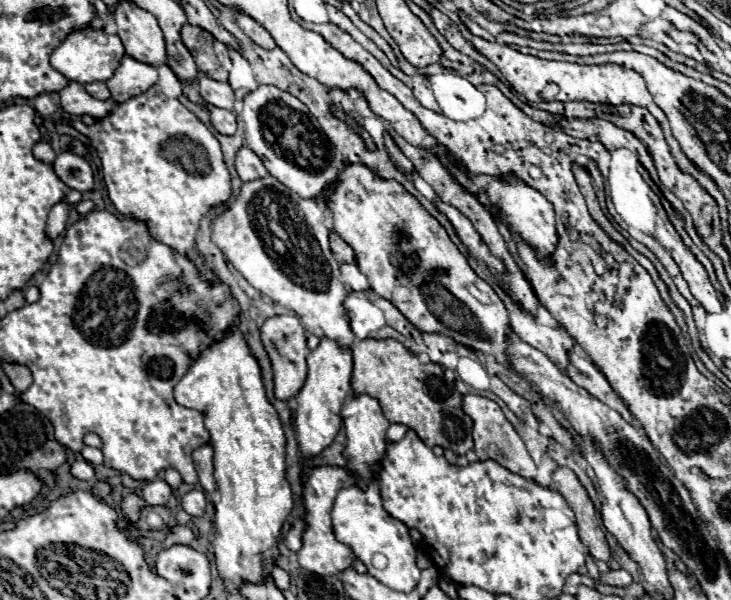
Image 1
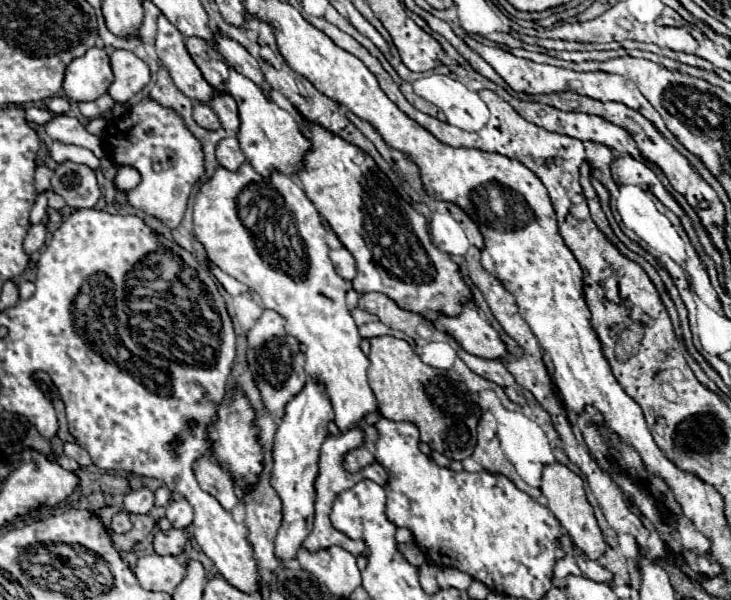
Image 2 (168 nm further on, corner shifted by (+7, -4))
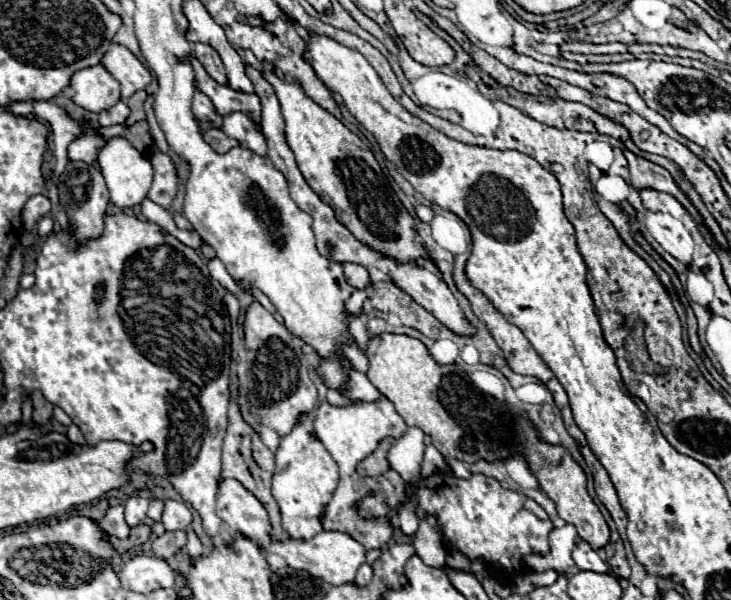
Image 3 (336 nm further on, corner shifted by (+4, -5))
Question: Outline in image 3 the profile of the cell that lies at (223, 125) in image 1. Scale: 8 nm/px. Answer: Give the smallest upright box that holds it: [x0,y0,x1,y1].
[192,91,218,123]

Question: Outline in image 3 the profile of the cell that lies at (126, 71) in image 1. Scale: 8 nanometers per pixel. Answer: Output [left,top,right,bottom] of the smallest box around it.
[102,43,152,101]

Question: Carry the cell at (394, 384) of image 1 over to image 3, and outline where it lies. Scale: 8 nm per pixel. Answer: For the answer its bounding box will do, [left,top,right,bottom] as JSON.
[366,333,610,549]

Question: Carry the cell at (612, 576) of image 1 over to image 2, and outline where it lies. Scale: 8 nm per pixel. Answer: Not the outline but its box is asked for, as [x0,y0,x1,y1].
[577,554,613,584]

